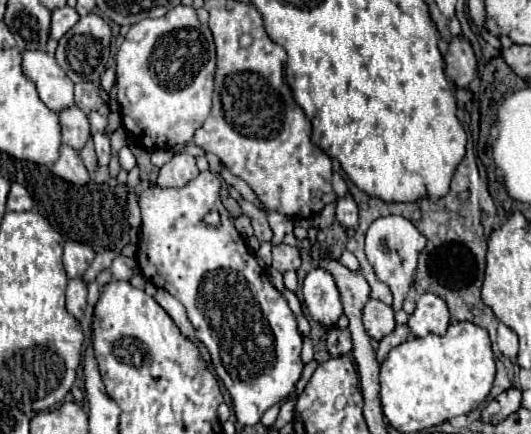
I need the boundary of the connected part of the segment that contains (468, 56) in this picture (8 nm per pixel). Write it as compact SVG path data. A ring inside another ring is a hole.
M453 38L445 56L445 74L457 88L467 88L477 76L477 60L467 38Z

